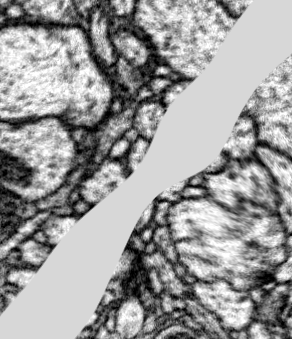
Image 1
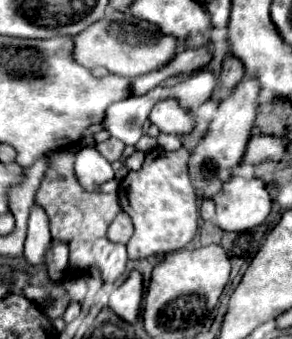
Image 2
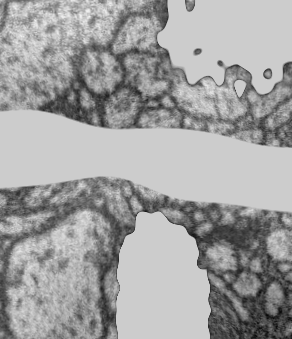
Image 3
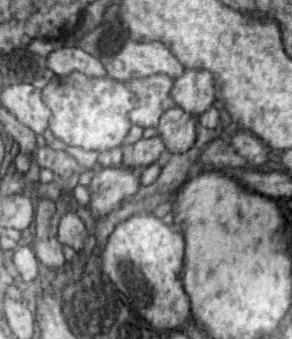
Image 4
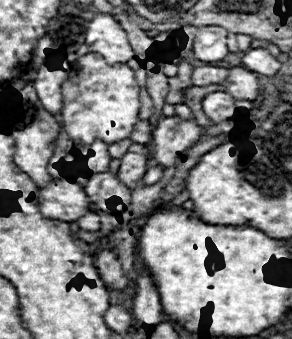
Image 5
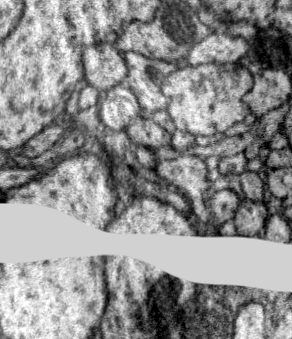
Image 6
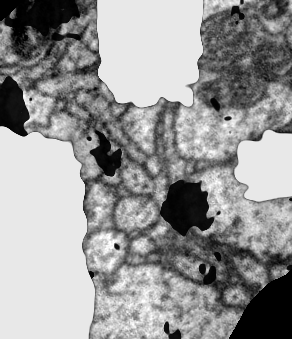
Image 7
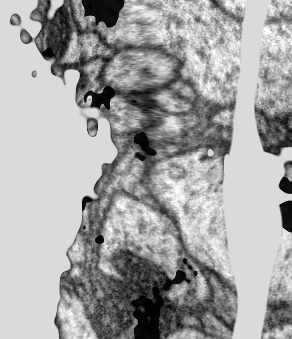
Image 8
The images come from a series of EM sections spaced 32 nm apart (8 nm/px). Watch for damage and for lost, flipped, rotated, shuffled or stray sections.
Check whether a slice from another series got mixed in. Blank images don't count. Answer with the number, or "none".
2

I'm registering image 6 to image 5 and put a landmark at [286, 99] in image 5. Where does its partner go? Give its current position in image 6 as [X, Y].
[239, 313]

